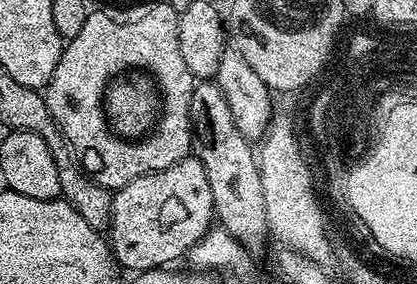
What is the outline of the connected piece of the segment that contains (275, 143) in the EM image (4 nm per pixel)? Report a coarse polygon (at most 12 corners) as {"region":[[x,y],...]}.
{"region":[[275,110],[256,154],[270,235],[327,256],[328,220],[294,123]]}

